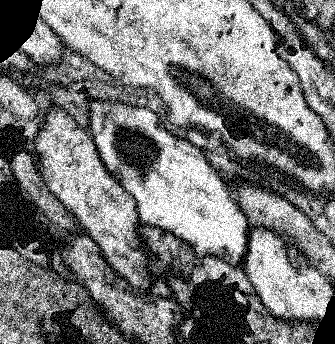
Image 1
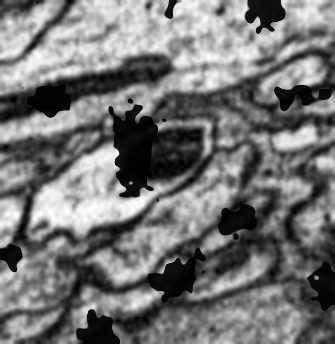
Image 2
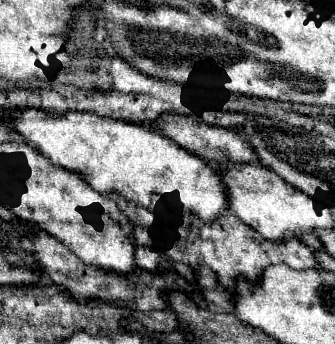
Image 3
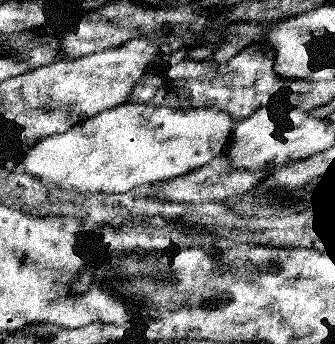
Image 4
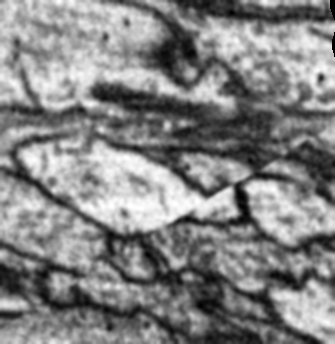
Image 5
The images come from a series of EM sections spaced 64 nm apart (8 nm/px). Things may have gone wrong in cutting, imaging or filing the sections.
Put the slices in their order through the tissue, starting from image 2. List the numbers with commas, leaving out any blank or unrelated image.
2, 1, 5, 4, 3

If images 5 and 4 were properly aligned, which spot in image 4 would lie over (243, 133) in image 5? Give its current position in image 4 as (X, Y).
(257, 220)

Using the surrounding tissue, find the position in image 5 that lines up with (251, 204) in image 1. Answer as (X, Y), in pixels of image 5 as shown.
(215, 179)

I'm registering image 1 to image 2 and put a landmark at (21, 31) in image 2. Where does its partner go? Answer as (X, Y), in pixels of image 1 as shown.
(314, 79)

